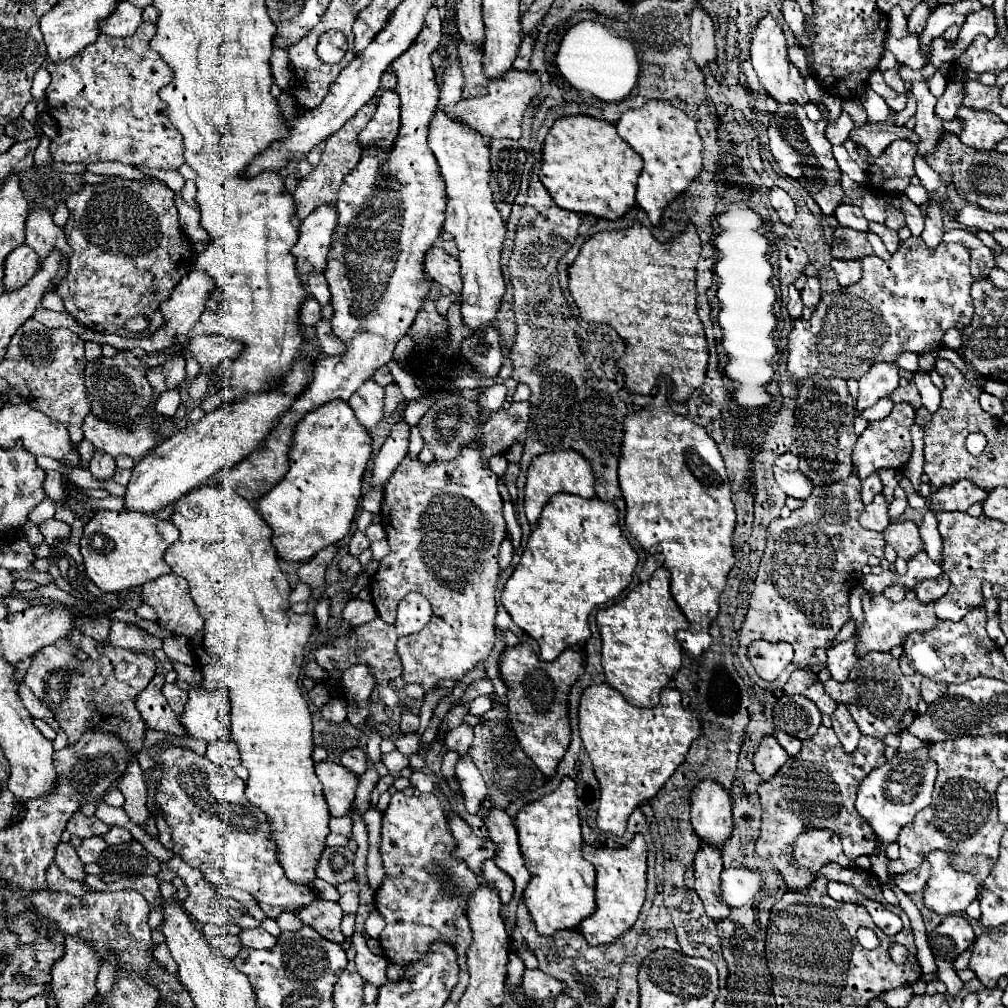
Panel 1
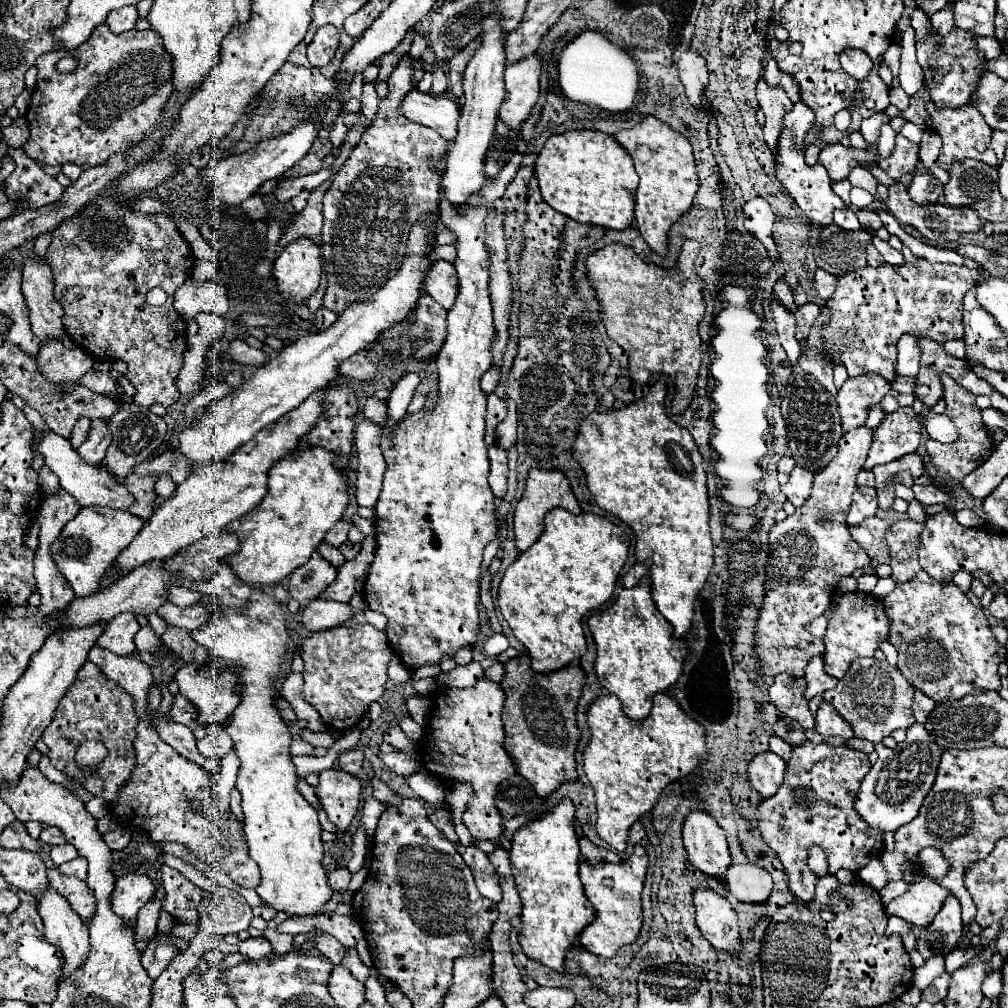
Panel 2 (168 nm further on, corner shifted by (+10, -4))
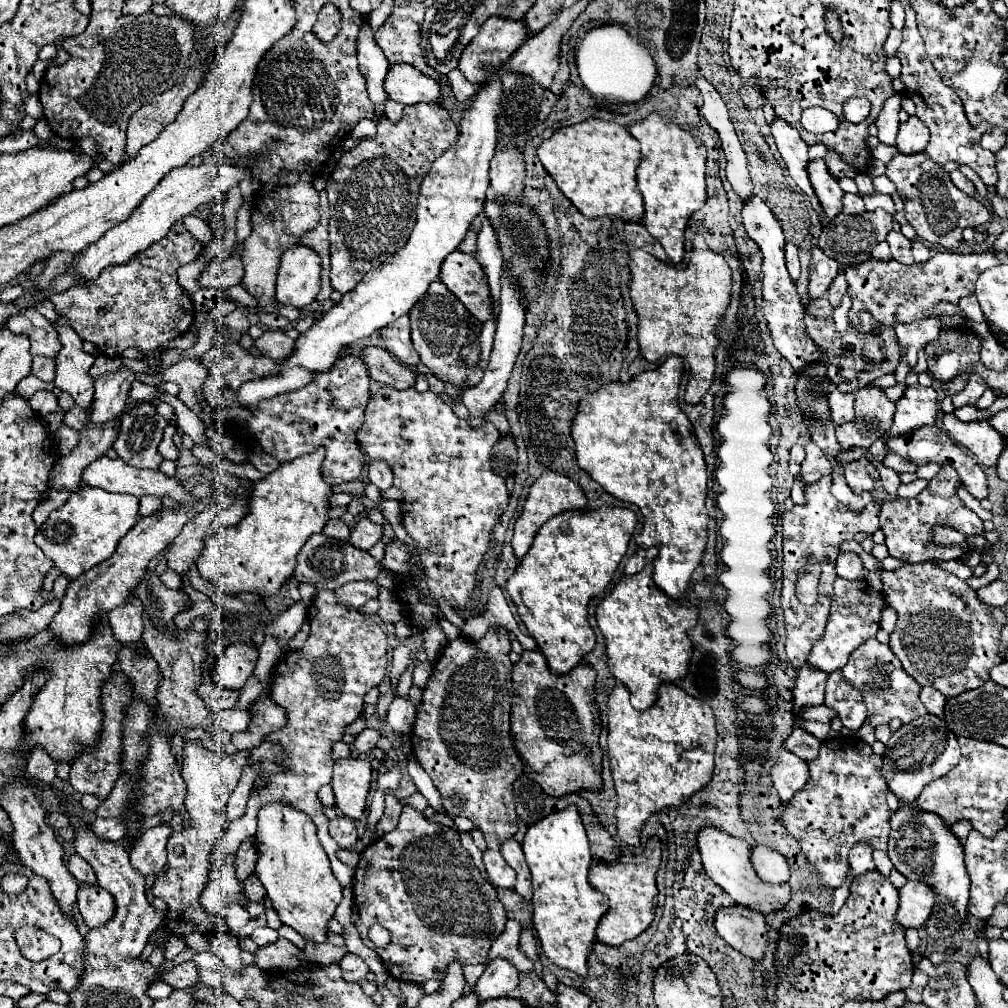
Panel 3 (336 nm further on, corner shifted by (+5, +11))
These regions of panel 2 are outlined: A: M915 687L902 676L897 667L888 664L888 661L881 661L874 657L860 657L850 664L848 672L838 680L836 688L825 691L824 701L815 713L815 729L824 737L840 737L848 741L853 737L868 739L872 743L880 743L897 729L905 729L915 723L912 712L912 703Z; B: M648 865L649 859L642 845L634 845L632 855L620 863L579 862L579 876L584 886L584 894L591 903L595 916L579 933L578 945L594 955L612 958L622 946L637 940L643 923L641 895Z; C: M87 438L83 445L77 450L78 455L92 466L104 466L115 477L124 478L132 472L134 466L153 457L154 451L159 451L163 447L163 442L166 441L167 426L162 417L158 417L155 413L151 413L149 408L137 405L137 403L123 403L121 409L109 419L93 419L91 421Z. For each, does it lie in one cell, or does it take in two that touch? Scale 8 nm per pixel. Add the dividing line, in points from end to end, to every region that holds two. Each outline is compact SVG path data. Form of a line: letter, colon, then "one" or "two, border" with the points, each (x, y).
A: two, border (825, 699), (851, 726), (854, 736)
B: one
C: two, border (104, 421), (111, 440), (106, 447), (101, 465)

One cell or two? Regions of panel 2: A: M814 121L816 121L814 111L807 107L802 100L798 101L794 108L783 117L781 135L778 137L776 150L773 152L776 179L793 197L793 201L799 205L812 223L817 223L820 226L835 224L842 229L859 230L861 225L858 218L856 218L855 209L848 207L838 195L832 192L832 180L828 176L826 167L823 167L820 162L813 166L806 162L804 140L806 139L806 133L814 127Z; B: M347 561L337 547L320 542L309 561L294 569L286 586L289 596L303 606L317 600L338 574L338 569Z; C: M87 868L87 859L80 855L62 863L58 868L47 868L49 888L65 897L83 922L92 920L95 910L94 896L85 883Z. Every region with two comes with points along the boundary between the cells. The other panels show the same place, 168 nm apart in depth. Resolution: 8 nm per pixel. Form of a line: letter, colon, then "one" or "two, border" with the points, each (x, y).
A: two, border (847, 207), (836, 208), (832, 212), (833, 223)
B: two, border (316, 551), (327, 561), (337, 569)
C: two, border (56, 869), (64, 874), (84, 880)

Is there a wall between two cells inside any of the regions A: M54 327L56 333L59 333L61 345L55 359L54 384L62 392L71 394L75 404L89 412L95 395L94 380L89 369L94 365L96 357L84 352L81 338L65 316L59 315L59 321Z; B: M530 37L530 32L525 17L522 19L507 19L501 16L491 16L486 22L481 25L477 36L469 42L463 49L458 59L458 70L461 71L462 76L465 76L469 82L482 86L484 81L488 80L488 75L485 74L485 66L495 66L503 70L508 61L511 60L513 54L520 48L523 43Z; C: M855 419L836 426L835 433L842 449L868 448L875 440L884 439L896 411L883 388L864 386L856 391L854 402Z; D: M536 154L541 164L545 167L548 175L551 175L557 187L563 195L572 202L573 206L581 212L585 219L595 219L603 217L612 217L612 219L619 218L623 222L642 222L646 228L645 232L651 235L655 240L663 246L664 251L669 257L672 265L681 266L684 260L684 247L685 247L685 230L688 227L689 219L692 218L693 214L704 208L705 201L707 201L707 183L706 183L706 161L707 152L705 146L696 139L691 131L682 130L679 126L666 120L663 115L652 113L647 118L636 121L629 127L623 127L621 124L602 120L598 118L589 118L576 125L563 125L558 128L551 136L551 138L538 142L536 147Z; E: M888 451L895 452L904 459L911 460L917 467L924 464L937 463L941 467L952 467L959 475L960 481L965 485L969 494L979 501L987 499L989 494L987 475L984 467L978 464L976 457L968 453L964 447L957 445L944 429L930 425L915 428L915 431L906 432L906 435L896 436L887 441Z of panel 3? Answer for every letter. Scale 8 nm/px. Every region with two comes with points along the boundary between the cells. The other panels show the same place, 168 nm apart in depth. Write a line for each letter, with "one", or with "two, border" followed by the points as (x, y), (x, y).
A: one
B: one
C: one
D: two, border (628, 127), (629, 133), (640, 145), (635, 180), (643, 201), (641, 221)
E: one

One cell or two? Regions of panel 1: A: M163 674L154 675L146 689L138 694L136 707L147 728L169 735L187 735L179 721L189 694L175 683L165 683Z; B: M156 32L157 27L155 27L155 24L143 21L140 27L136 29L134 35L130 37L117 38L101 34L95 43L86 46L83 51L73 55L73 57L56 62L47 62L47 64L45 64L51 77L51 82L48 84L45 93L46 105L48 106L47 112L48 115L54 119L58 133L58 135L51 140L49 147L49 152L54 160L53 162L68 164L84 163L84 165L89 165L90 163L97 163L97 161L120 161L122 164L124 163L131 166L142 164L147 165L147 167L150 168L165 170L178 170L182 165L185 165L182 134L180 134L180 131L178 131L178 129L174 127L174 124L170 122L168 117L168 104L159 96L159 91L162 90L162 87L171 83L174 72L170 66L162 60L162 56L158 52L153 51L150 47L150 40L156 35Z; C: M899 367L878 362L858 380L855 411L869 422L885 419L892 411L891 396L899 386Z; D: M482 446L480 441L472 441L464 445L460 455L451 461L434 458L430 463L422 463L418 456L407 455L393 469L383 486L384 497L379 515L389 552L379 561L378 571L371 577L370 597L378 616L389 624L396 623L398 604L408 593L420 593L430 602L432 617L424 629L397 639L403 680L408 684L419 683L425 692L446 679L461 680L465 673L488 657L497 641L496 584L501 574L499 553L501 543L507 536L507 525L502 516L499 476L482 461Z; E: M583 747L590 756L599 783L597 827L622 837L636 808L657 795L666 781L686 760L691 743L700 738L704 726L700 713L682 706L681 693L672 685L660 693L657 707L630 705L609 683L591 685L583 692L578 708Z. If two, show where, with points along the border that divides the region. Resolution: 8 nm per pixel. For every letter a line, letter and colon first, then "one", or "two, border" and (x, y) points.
A: two, border (165, 683), (162, 686), (162, 694), (169, 706), (179, 715)
B: one
C: two, border (890, 396), (881, 397), (858, 413)
D: one
E: one

